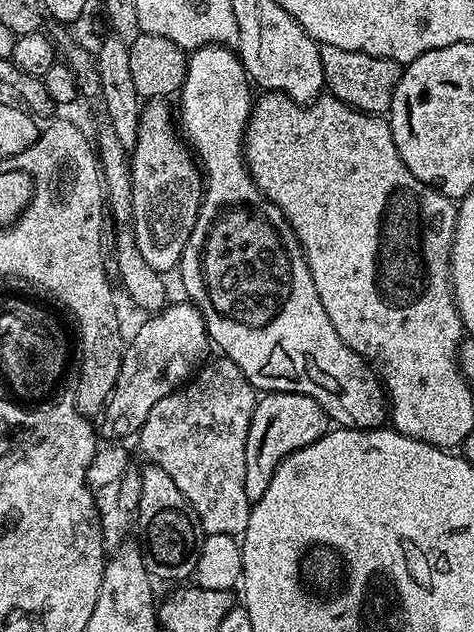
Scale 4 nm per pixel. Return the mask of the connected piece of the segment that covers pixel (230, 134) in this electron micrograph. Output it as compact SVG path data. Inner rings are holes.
M211 43L209 47L200 47L197 51L191 52L188 57L188 68L184 84L178 92L180 99L180 113L178 109L178 127L186 140L193 156L198 160L203 174L203 199L201 207L198 209L198 217L194 222L193 232L186 243L185 251L182 253L178 274L180 273L180 283L184 286L187 302L193 303L204 318L204 324L208 330L208 338L213 344L220 346L219 354L225 359L234 361L238 369L250 381L250 385L256 388L257 392L267 393L269 391L285 391L286 393L302 393L308 395L327 413L329 420L340 427L356 427L360 431L369 429L380 429L385 426L389 418L389 404L386 402L386 392L377 374L369 364L364 362L362 356L354 353L338 337L338 329L330 325L330 317L326 317L326 309L322 309L322 301L318 298L318 289L314 285L314 277L310 273L310 265L304 256L304 250L300 247L300 242L296 236L296 231L288 224L287 217L258 189L258 185L252 180L252 174L248 171L248 162L244 160L244 130L248 127L248 118L252 116L252 105L254 102L253 84L250 82L247 72L237 52L230 47L221 47L219 43Z

